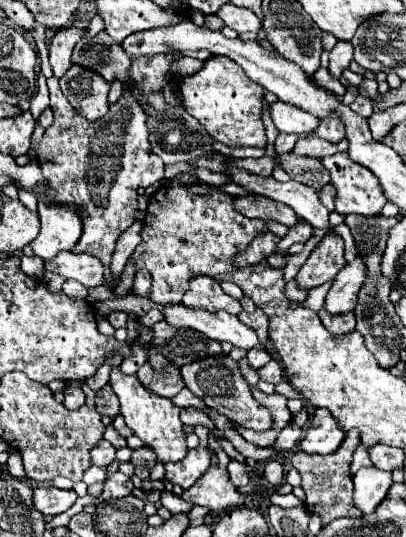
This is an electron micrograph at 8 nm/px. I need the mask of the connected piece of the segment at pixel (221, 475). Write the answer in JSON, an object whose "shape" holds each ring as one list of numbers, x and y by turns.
{"shape":[[216,464,216,466,210,466,208,472,200,476,200,480,192,488,184,490,182,498,192,504,208,506,212,512,224,512,246,504,254,496,240,494,236,486,230,482,228,470]]}

